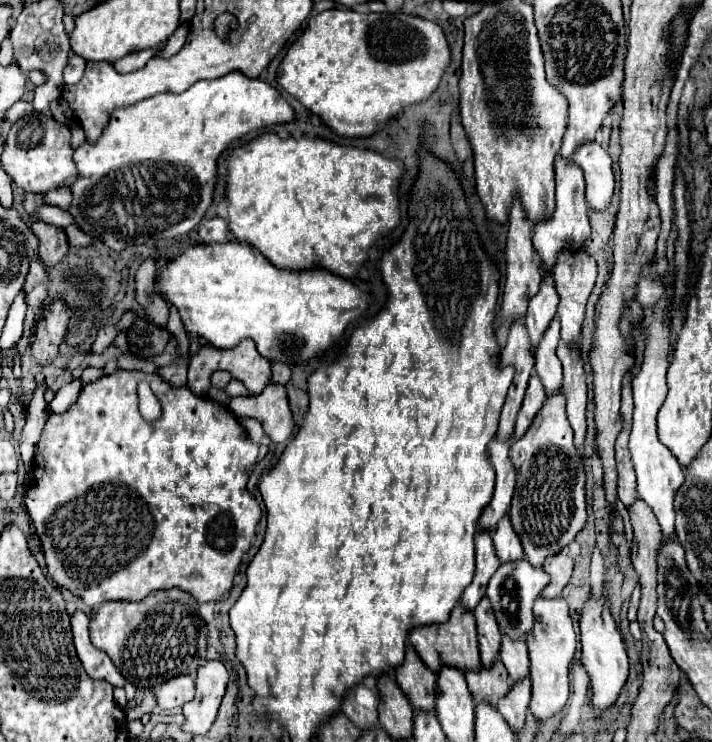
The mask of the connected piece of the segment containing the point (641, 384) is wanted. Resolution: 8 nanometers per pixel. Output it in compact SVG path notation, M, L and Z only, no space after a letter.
M669 290L661 296L659 304L651 310L647 310L647 350L645 350L645 364L639 372L639 376L633 380L633 428L629 436L629 452L633 460L633 468L637 474L637 494L639 498L653 510L663 538L673 540L675 538L675 510L673 510L673 498L679 490L679 486L685 480L685 470L681 464L677 464L677 458L657 440L657 424L655 416L667 396L667 356L671 352L671 320L669 320Z

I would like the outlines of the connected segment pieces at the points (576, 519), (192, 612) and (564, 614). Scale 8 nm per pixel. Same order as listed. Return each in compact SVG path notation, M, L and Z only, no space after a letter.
M561 394L553 400L545 400L545 408L541 408L537 420L533 420L529 432L511 444L509 456L517 474L509 518L523 544L525 560L541 568L549 556L559 554L575 540L587 520L583 460L573 448L573 428L567 422L565 398Z
M179 588L155 590L139 602L125 602L125 600L103 602L97 608L97 612L91 616L93 646L103 650L113 660L113 664L125 676L127 682L131 682L143 690L163 684L165 680L171 680L173 676L193 674L205 660L205 646L203 646L205 638L207 638L207 630L205 630L205 622L203 622L201 614L199 614L199 602L189 592L183 592Z
M537 598L533 612L535 612L533 636L529 636L527 640L529 660L531 660L531 682L533 682L533 698L529 710L533 712L537 722L543 722L553 714L561 712L569 698L569 668L575 656L577 638L569 616L569 606L563 598L557 600Z

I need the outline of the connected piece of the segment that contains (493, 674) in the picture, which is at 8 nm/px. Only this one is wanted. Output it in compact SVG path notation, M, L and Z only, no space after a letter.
M497 660L497 664L493 664L491 668L481 668L481 672L465 672L465 678L477 704L489 702L491 706L495 706L501 698L509 694L511 688L511 684L507 682L509 676L501 660Z

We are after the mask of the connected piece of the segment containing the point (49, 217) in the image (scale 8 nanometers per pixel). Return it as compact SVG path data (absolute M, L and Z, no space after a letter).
M41 206L35 214L31 214L31 222L35 222L35 220L45 220L45 222L51 222L61 228L67 228L75 222L75 218L59 206Z

